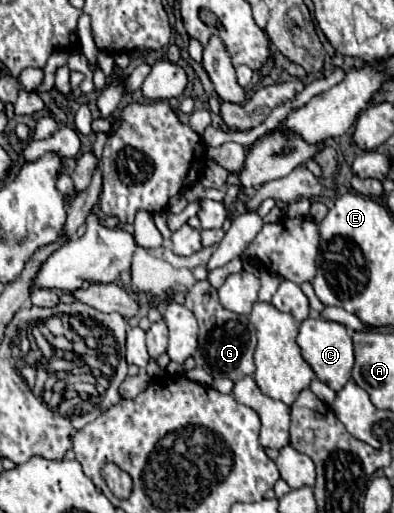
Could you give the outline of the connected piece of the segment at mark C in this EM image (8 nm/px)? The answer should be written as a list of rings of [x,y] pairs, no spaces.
[[[309,316],[299,326],[297,344],[303,350],[303,358],[309,362],[309,366],[315,370],[317,378],[323,384],[327,384],[335,392],[339,392],[347,384],[347,380],[351,378],[351,368],[353,368],[353,342],[343,324]]]

